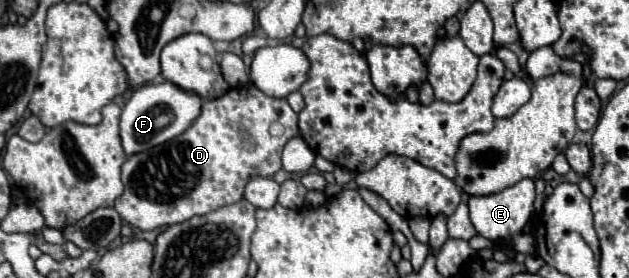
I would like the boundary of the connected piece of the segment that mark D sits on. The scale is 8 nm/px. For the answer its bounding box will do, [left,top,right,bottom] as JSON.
[115,84,299,230]

